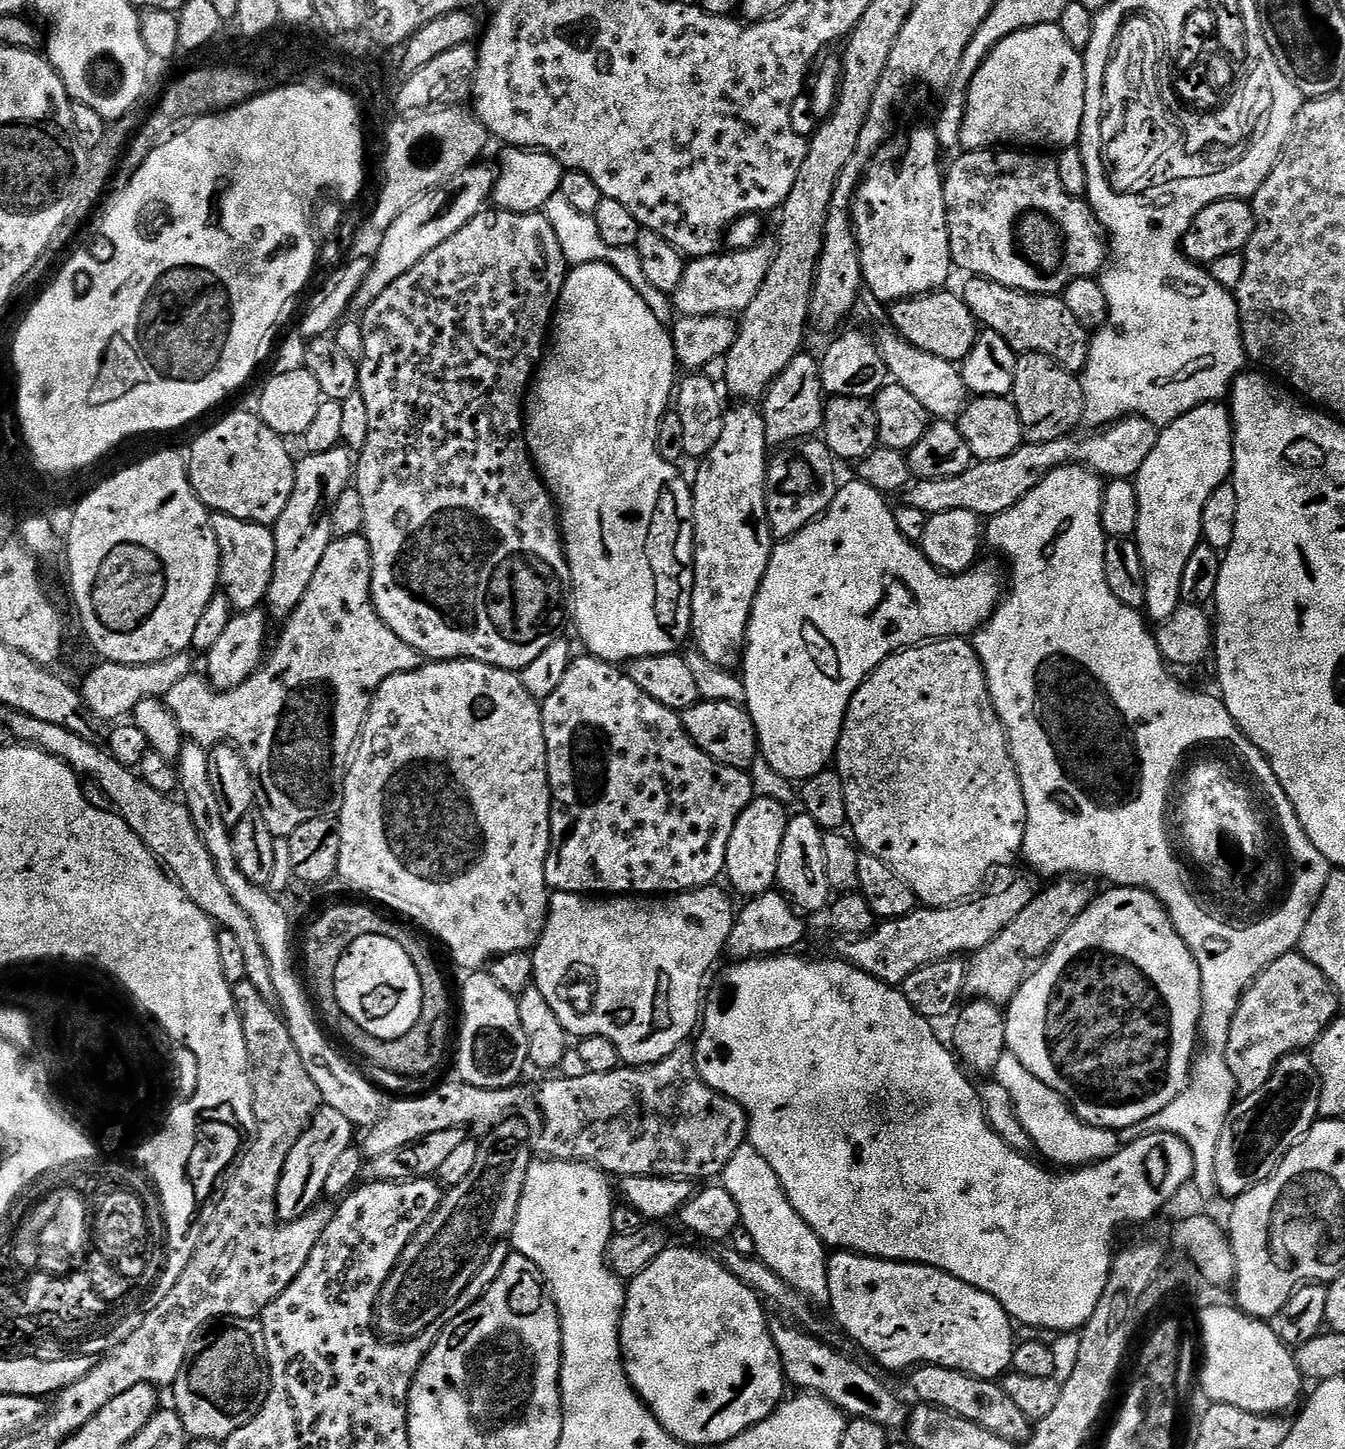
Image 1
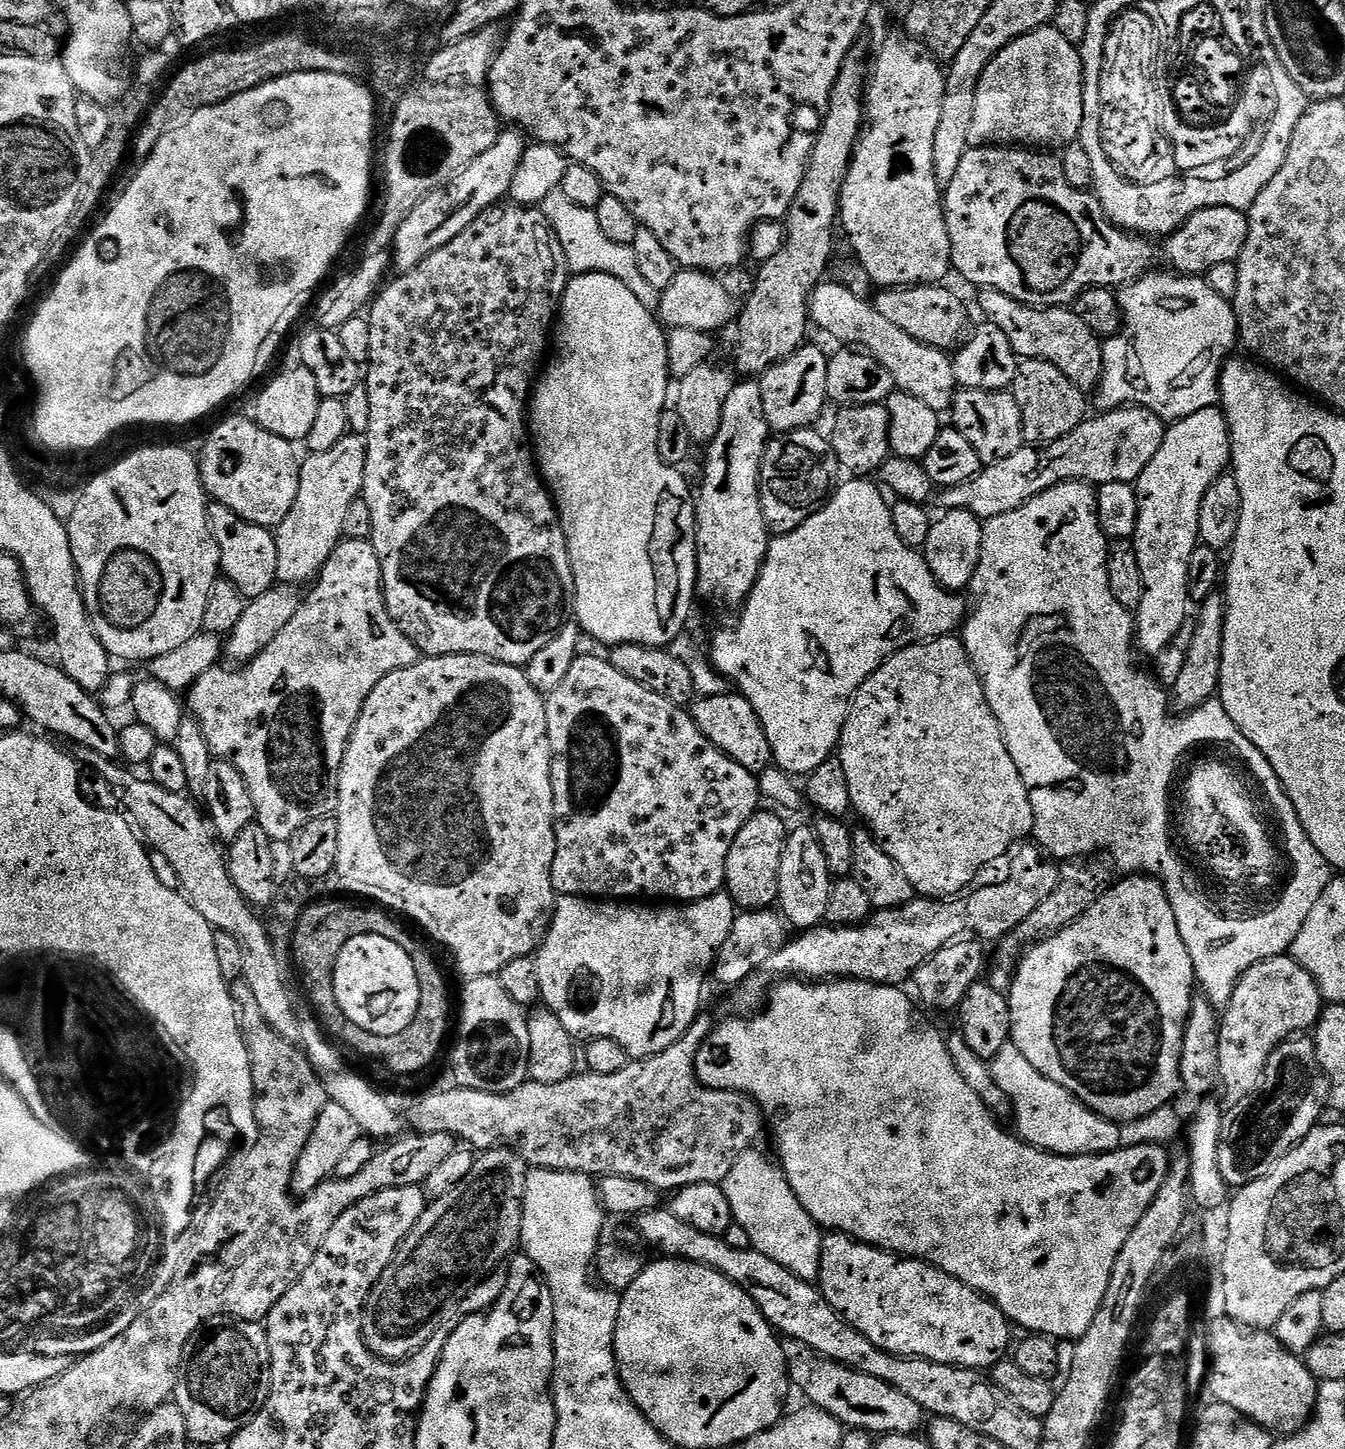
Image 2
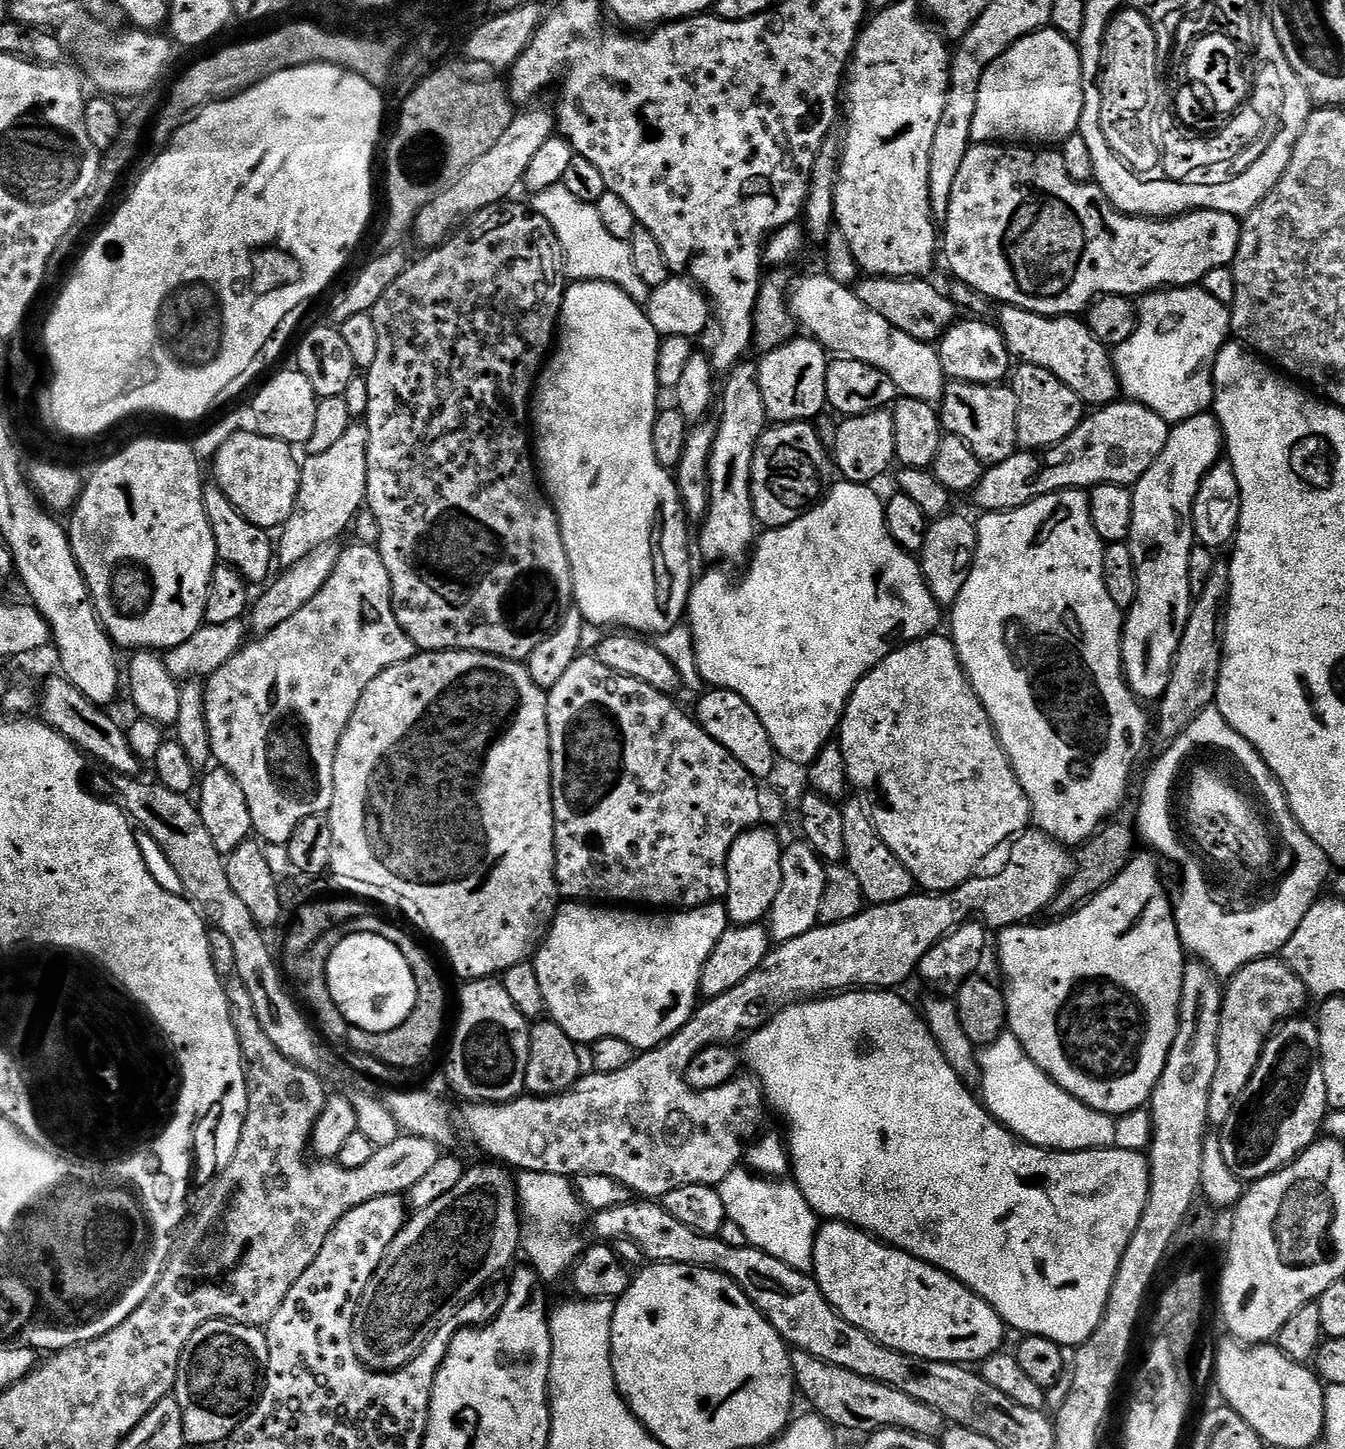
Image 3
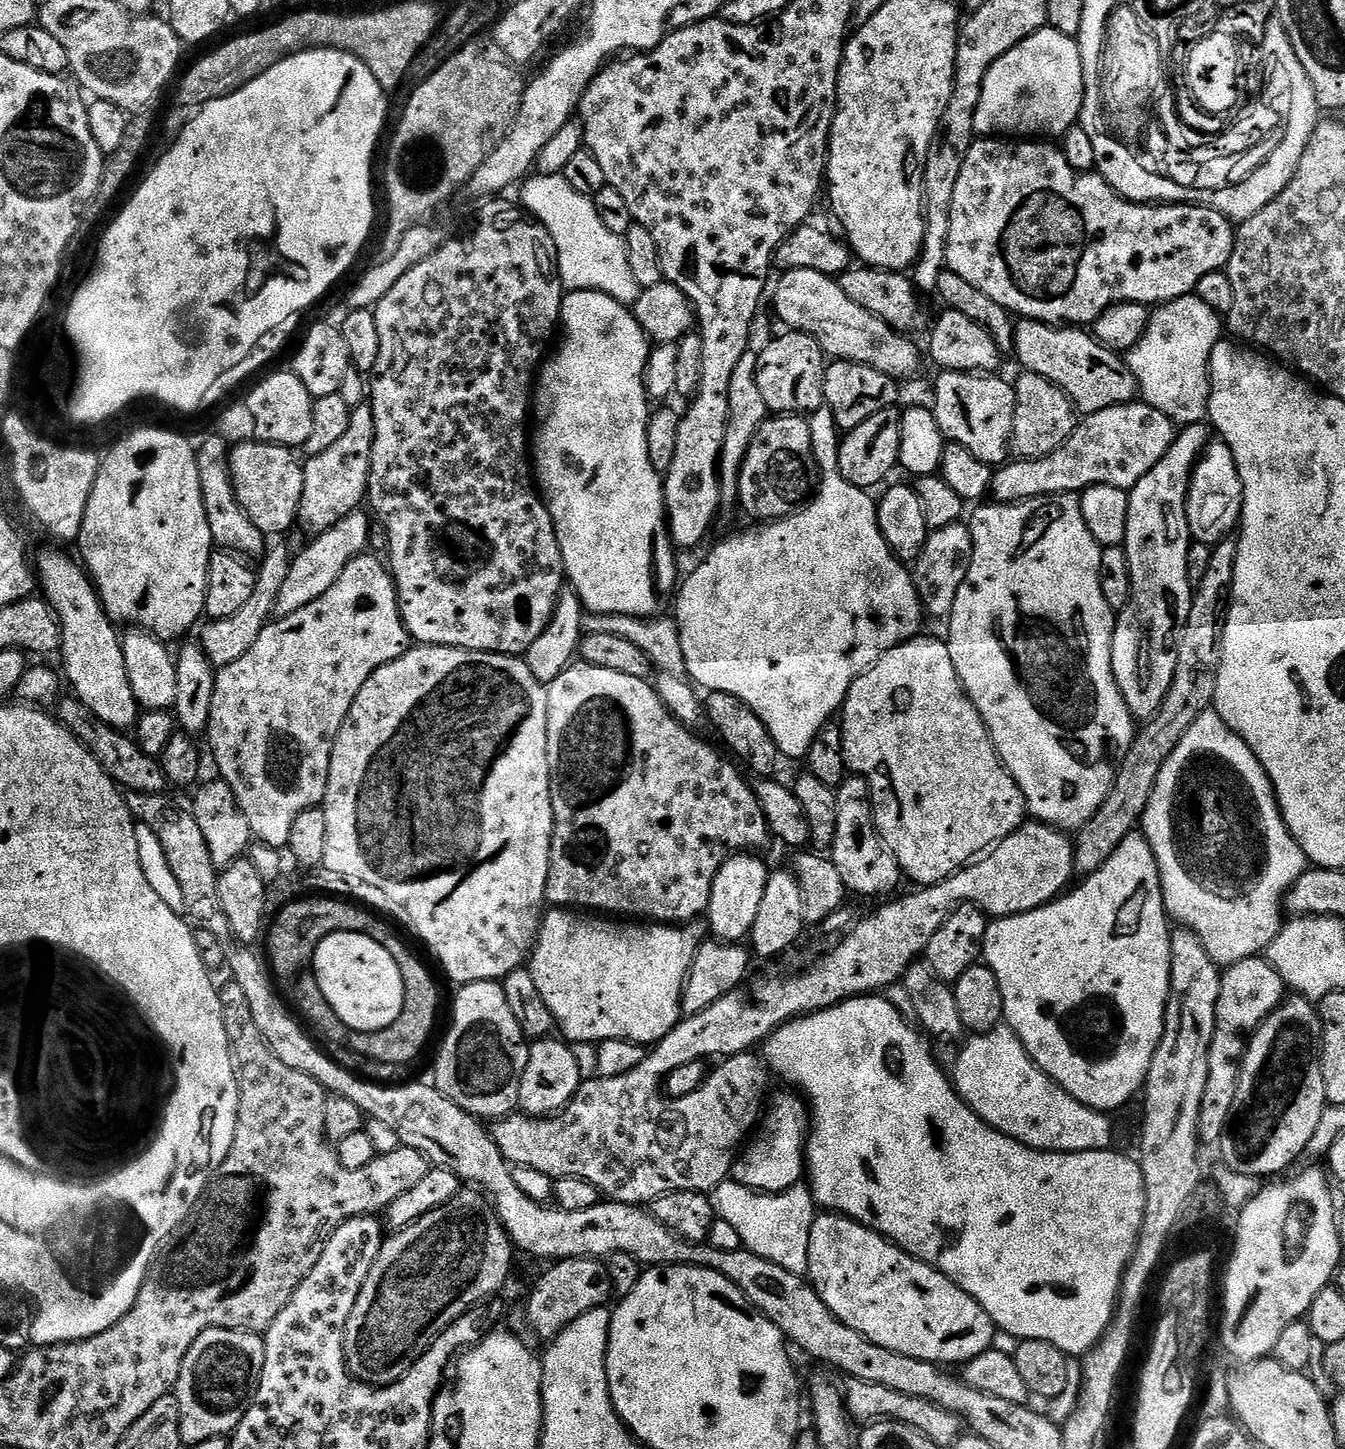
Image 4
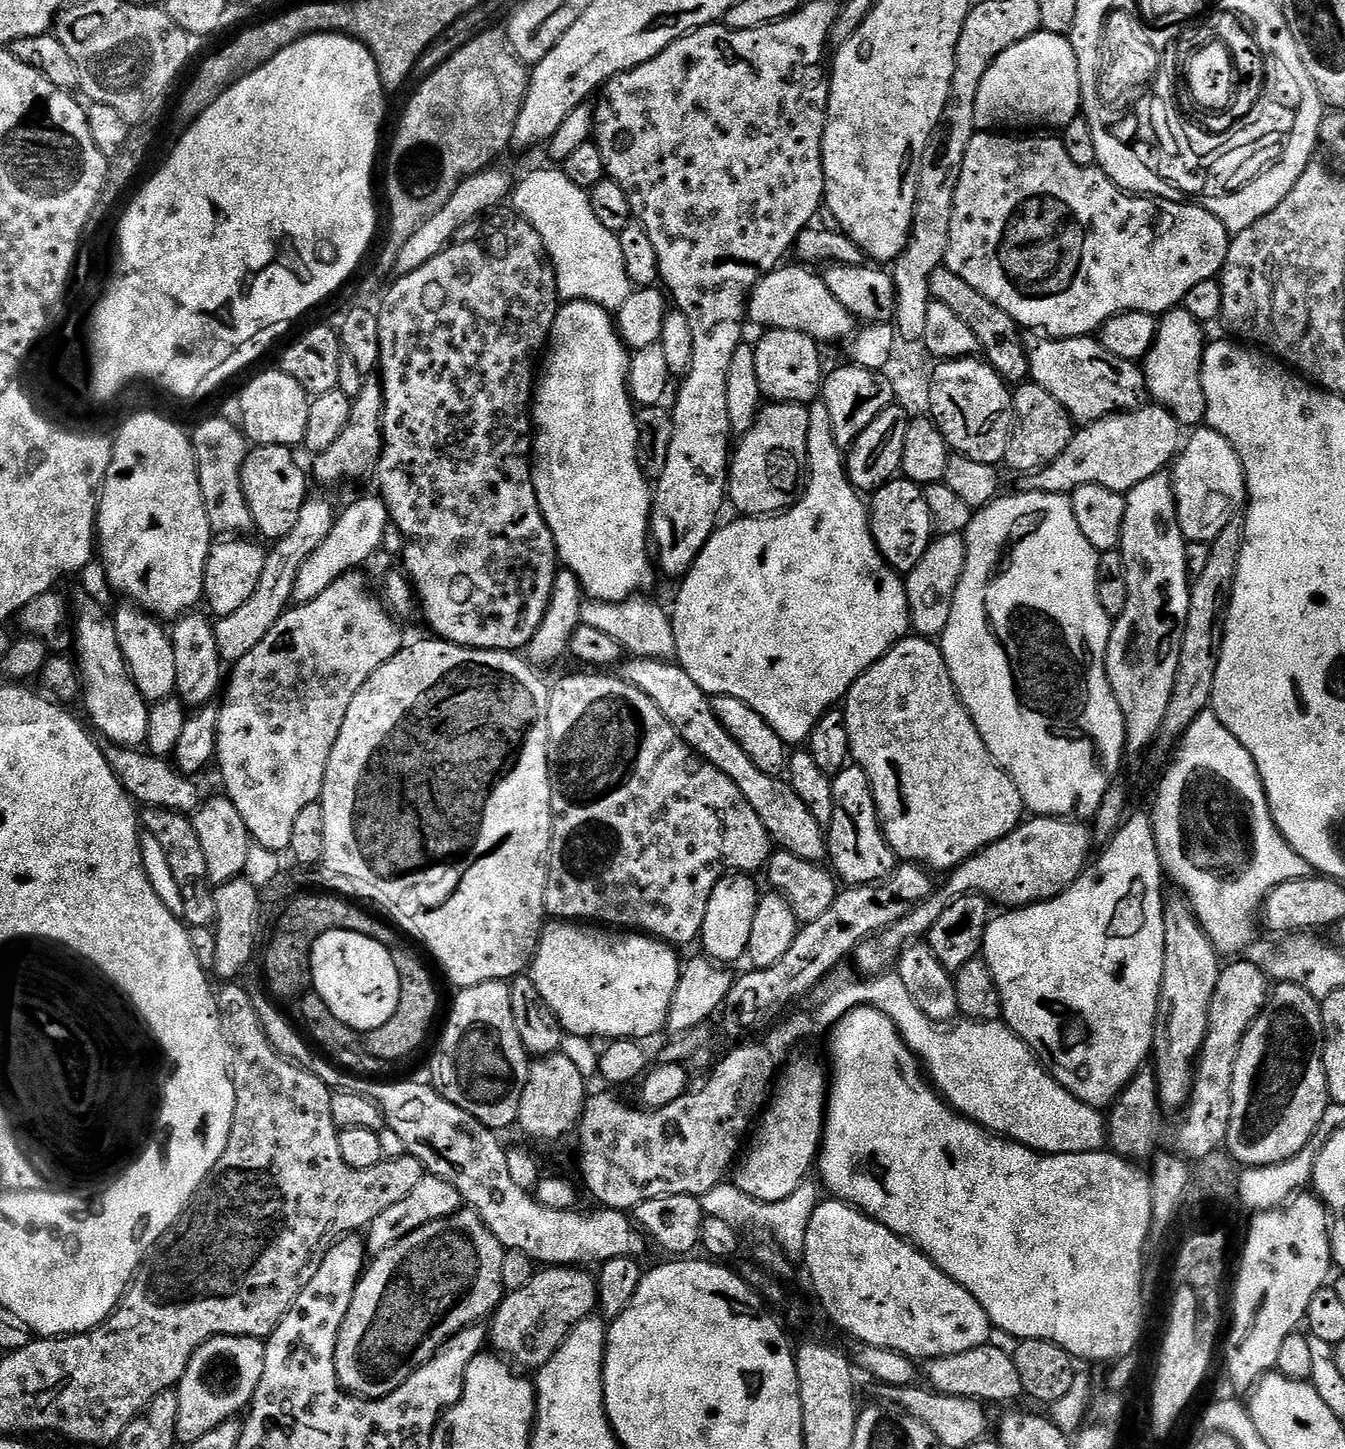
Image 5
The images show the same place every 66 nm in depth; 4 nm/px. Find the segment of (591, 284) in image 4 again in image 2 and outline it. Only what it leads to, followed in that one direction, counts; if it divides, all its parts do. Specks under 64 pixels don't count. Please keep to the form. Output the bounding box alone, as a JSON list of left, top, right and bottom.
[542,190,661,310]

